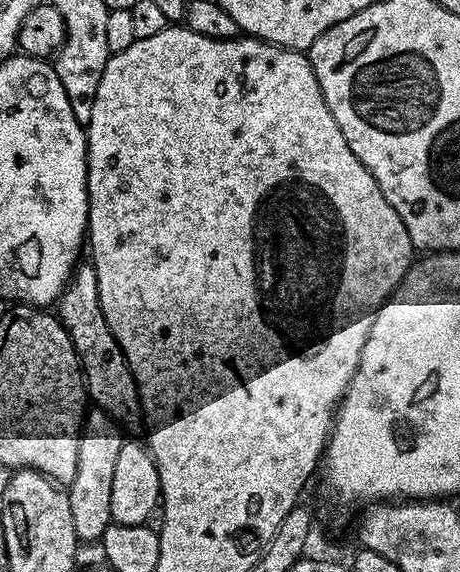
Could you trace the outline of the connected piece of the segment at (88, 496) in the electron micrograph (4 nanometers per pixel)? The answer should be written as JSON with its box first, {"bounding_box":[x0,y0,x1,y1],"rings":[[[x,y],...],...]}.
{"bounding_box":[68,417,124,544],"rings":[[[97,417],[89,419],[89,429],[78,439],[76,476],[68,484],[68,493],[72,504],[72,528],[76,528],[76,536],[79,543],[82,544],[97,543],[112,524],[110,521],[112,471],[116,468],[116,459],[124,441],[123,435],[113,425],[108,424],[105,417]]]}

